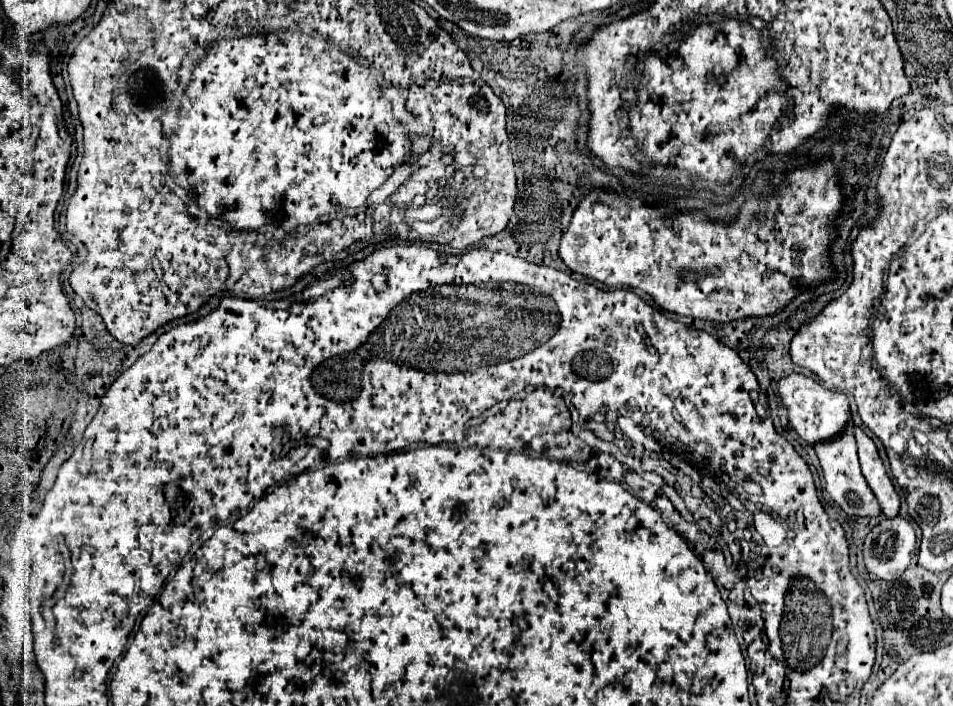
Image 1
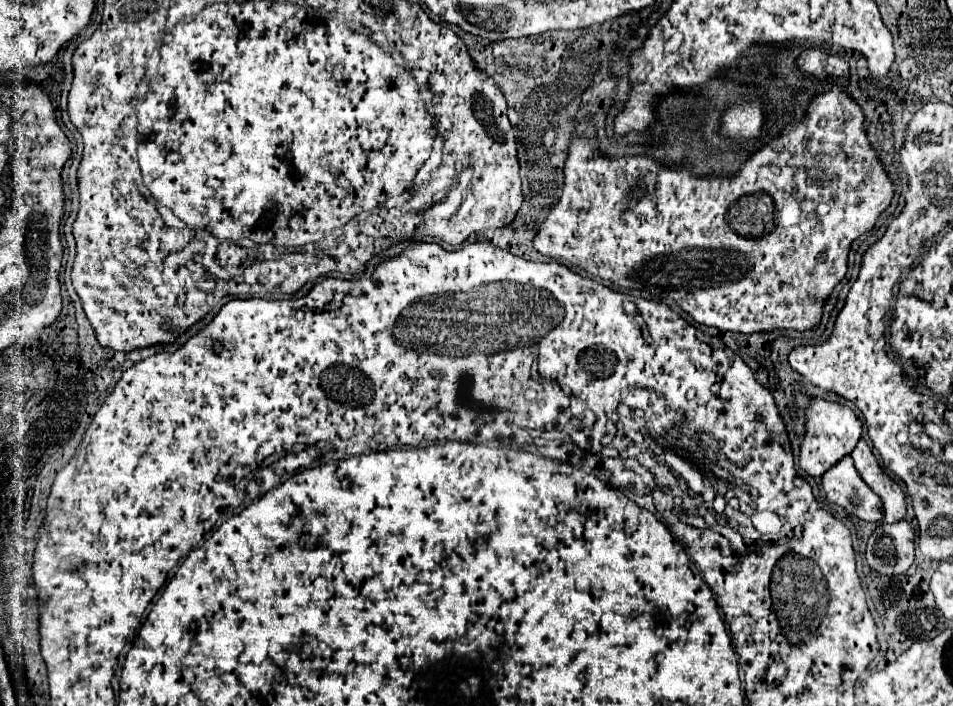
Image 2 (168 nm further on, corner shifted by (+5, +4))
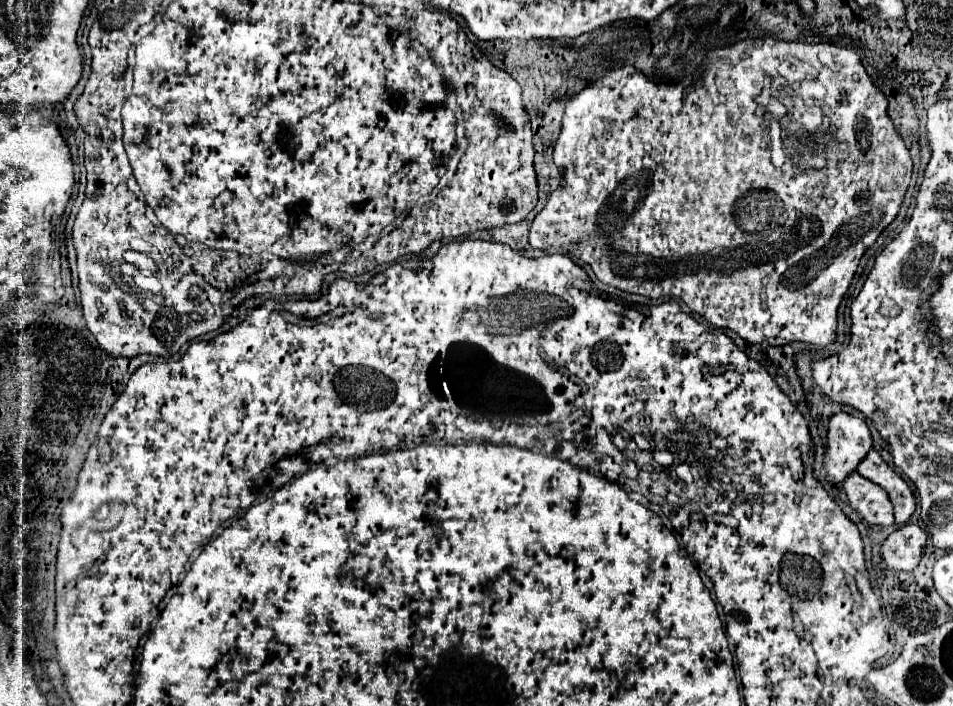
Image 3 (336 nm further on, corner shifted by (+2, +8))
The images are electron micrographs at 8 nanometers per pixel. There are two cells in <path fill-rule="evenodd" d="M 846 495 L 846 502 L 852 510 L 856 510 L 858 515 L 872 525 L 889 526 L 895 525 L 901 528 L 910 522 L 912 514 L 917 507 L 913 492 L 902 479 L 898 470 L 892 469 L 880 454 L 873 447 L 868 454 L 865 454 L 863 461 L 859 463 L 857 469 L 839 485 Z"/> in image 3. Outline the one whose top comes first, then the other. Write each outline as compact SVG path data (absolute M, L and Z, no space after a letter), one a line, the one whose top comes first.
M872 447L857 466L857 472L888 493L893 506L896 528L901 528L910 522L910 518L917 507L913 492L902 479L900 472L892 469L884 461L882 454Z
M857 469L839 485L846 495L846 502L852 510L872 525L895 525L893 506L888 493L864 478Z

